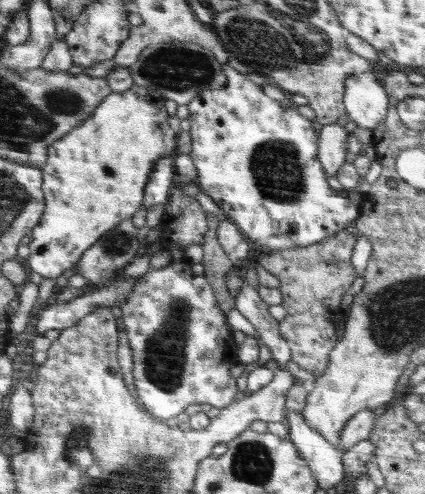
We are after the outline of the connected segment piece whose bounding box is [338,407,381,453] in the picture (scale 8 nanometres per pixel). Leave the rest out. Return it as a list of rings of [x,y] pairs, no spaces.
[[[368,408],[356,413],[355,416],[344,425],[340,442],[338,442],[338,449],[342,453],[346,453],[348,448],[356,445],[356,443],[369,439],[376,418],[381,412],[380,408]]]

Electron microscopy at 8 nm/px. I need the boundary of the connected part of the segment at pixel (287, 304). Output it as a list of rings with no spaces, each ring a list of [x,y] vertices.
[[[346,232],[346,236],[334,236],[316,245],[284,250],[260,250],[259,264],[279,280],[279,289],[283,296],[281,305],[286,310],[286,316],[279,322],[279,331],[291,350],[291,360],[300,368],[311,372],[316,379],[327,370],[331,350],[338,344],[337,323],[343,321],[344,316],[338,316],[334,312],[340,310],[340,296],[344,296],[344,292],[354,282],[354,268],[350,264],[354,242],[356,240]]]

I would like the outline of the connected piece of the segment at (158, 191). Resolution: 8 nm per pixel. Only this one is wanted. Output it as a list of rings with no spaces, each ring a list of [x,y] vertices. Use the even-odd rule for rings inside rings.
[[[164,155],[152,169],[150,180],[147,182],[144,206],[148,209],[157,203],[165,203],[172,189],[175,168],[170,155]]]

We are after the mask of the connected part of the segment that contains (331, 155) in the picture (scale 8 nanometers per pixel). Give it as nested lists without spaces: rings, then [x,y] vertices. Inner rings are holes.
[[[338,123],[322,127],[319,140],[318,158],[325,173],[334,176],[346,163],[348,133]]]

